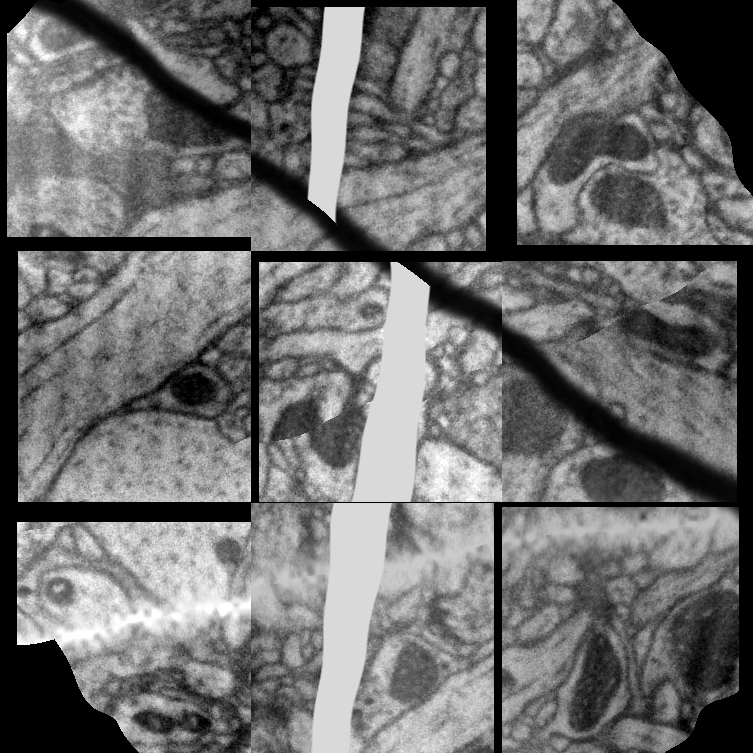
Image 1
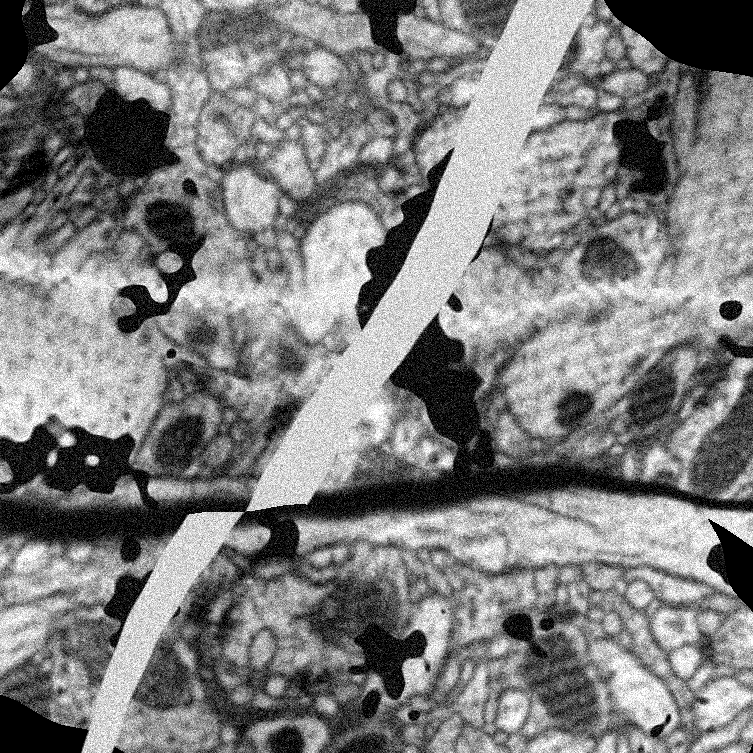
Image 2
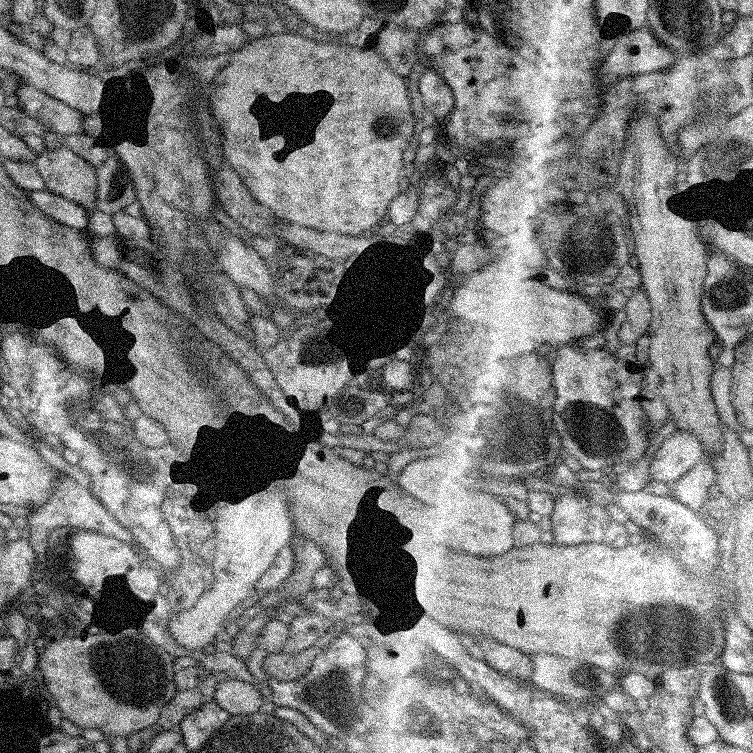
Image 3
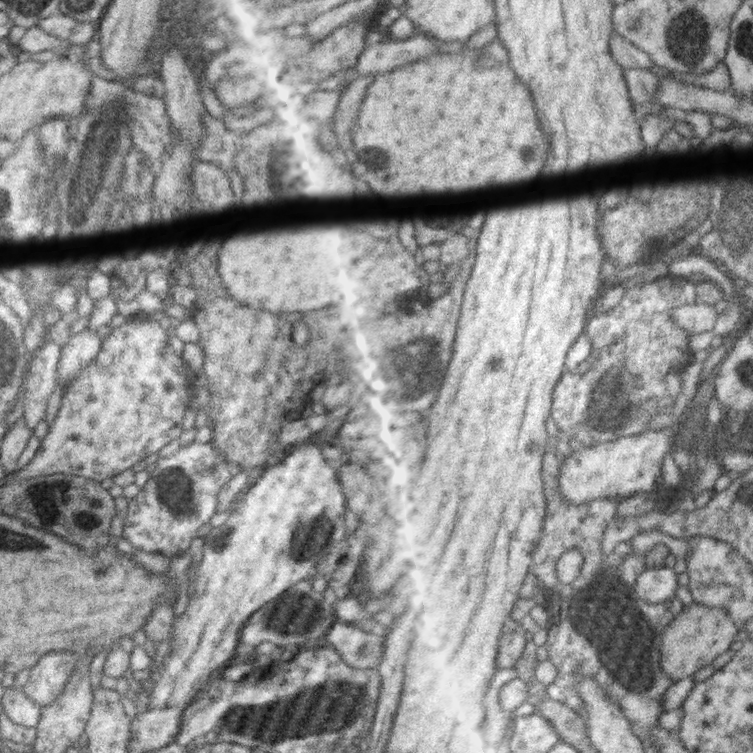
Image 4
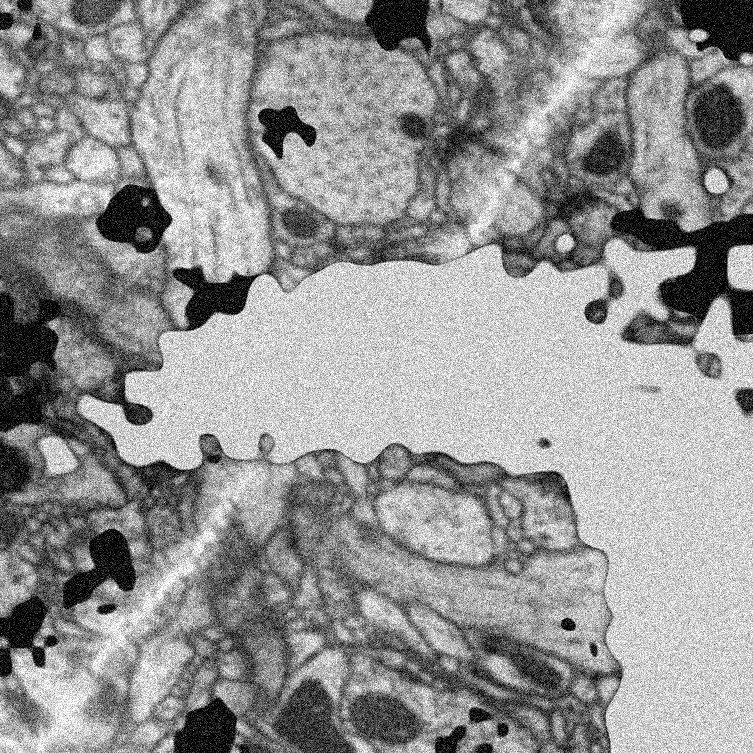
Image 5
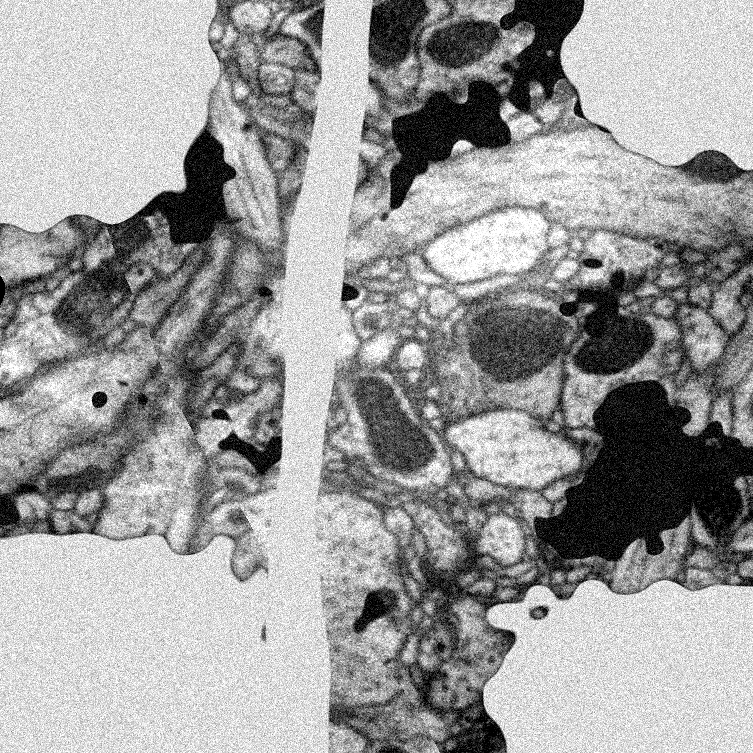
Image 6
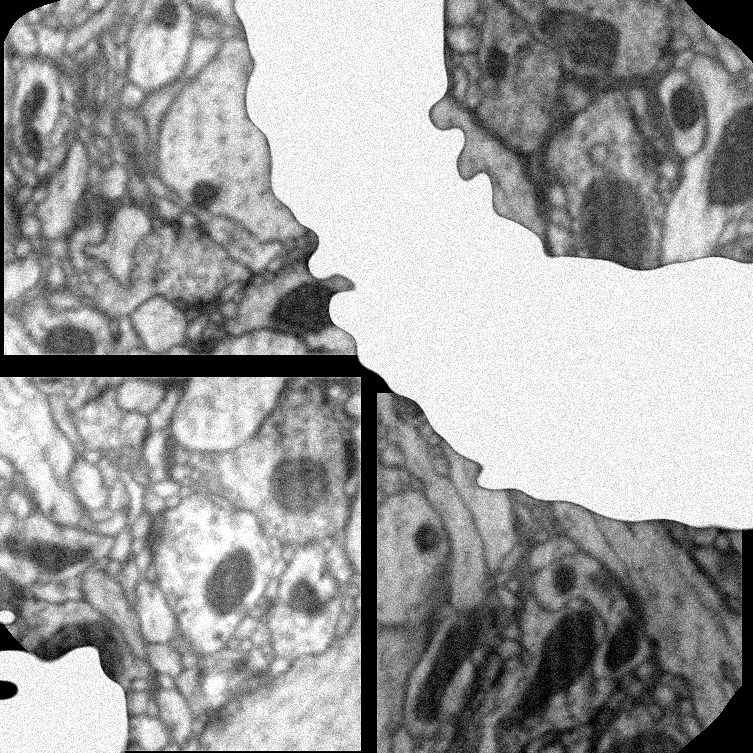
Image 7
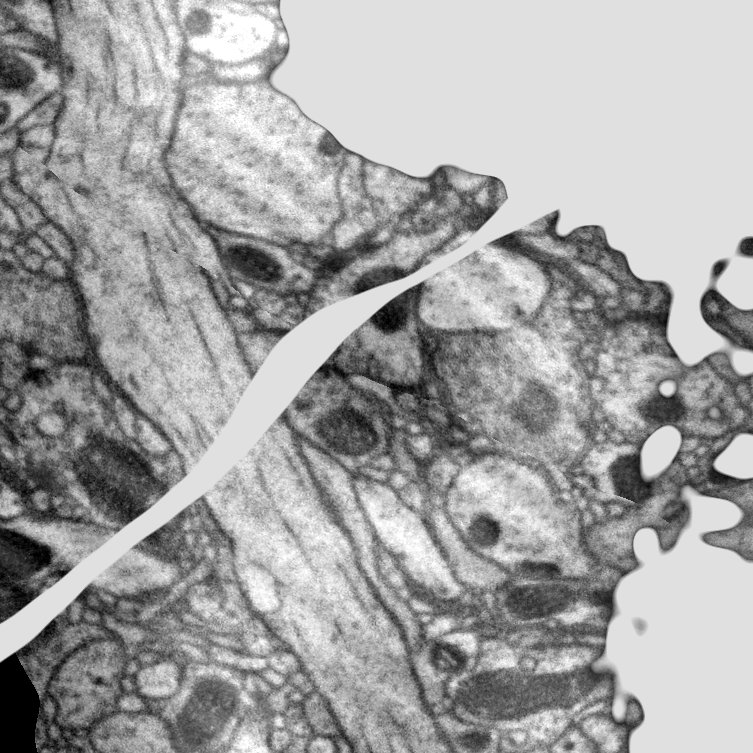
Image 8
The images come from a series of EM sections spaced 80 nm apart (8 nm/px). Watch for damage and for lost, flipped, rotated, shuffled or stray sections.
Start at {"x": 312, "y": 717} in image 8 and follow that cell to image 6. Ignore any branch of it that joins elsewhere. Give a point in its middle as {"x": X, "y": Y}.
{"x": 289, "y": 50}

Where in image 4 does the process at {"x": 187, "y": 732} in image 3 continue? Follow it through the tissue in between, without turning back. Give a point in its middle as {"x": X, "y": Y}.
{"x": 532, "y": 737}

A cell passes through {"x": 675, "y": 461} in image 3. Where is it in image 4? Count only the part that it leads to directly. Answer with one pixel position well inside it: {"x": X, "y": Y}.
{"x": 80, "y": 351}

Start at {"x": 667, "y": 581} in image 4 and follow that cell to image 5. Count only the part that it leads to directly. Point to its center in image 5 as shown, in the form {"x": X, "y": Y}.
{"x": 91, "y": 613}

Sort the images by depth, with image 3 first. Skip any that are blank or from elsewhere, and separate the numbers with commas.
3, 6, 5, 1, 7, 8, 2, 4

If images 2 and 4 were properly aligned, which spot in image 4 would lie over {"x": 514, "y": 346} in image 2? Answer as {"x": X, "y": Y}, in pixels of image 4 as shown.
{"x": 277, "y": 457}

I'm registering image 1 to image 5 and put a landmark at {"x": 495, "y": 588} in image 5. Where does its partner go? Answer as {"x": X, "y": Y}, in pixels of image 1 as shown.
{"x": 616, "y": 377}

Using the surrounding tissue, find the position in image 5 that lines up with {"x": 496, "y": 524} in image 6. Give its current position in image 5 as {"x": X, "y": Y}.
{"x": 507, "y": 229}

